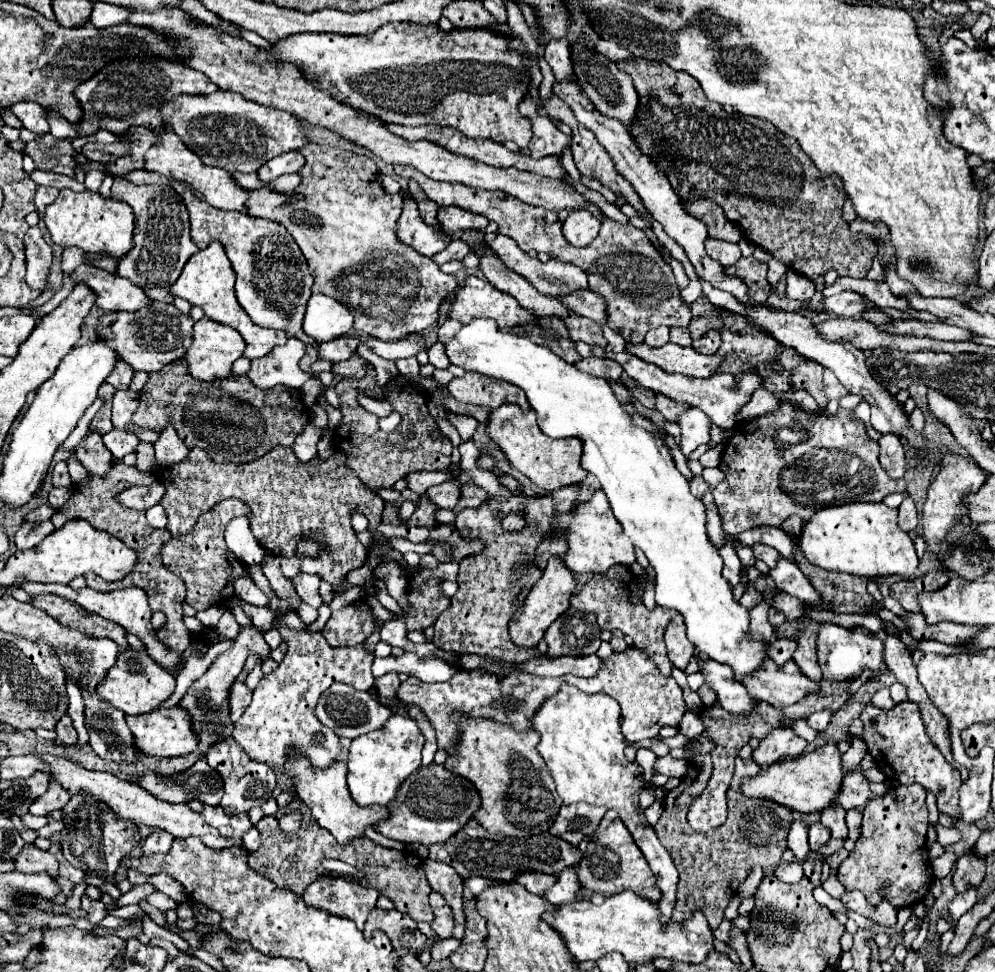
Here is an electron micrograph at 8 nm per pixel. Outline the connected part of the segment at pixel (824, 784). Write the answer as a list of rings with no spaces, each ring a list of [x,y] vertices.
[[[828,742],[826,746],[810,754],[782,760],[778,764],[772,764],[766,772],[762,770],[756,778],[744,780],[742,792],[744,796],[756,796],[756,798],[764,796],[778,804],[786,804],[790,810],[810,814],[810,812],[822,812],[824,808],[830,808],[836,804],[836,798],[842,788],[842,780],[844,780],[842,754],[836,742]]]

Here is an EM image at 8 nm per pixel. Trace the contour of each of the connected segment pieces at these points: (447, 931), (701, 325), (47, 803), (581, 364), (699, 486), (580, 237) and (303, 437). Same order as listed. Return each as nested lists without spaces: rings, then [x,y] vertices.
[[[432,892],[430,894],[430,904],[432,904],[432,910],[436,914],[436,920],[432,922],[432,930],[436,932],[434,938],[428,940],[434,942],[434,940],[440,940],[440,938],[448,938],[452,936],[452,930],[454,930],[454,916],[452,916],[452,908],[446,904],[444,896],[438,894],[438,892]]]
[[[698,298],[694,304],[690,304],[692,308],[692,322],[690,322],[688,329],[693,340],[697,340],[708,332],[710,328],[720,330],[720,320],[716,320],[716,312],[712,312],[712,304],[708,302],[708,298]]]
[[[52,780],[48,792],[44,796],[40,796],[40,800],[34,800],[34,804],[30,808],[30,814],[34,814],[34,816],[48,816],[54,810],[62,810],[68,800],[70,800],[70,794],[64,792],[64,788],[60,788],[60,784],[56,784]]]
[[[594,356],[582,358],[576,362],[576,368],[604,380],[620,380],[622,374],[622,366],[612,358],[594,358]]]
[[[702,476],[692,478],[692,480],[690,480],[690,488],[692,488],[692,494],[694,494],[696,498],[702,498],[702,496],[704,496],[704,494],[710,490],[708,482],[706,482]]]
[[[588,210],[570,212],[570,216],[562,224],[562,232],[572,246],[588,246],[600,232],[600,220],[592,216]]]
[[[310,424],[304,428],[304,432],[296,438],[296,444],[292,446],[298,460],[308,462],[308,460],[312,460],[316,456],[316,444],[318,444],[320,436],[322,436],[322,430],[318,430],[318,428],[310,426]]]

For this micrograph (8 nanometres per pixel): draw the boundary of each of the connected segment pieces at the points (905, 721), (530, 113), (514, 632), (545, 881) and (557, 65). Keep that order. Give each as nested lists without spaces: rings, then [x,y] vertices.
[[[912,702],[896,704],[892,710],[880,710],[872,704],[864,708],[860,714],[864,720],[862,738],[868,744],[868,752],[874,756],[876,766],[888,776],[898,780],[900,784],[922,784],[926,790],[932,790],[938,798],[938,810],[956,818],[958,808],[958,788],[962,784],[960,770],[946,762],[942,752],[928,740],[924,724],[920,720],[920,710]]]
[[[526,96],[524,102],[520,102],[520,112],[522,112],[522,116],[528,116],[532,120],[534,134],[532,134],[530,144],[528,144],[532,158],[538,160],[544,156],[562,156],[564,150],[572,146],[570,136],[560,132],[550,118],[540,116],[536,112],[536,104],[530,96]]]
[[[550,556],[548,560],[548,566],[544,568],[544,574],[542,578],[534,584],[534,588],[530,590],[526,602],[521,606],[522,614],[517,615],[516,620],[509,622],[509,634],[510,638],[518,644],[518,646],[524,646],[524,648],[530,648],[530,646],[536,646],[546,628],[562,614],[570,608],[570,598],[572,594],[576,592],[576,578],[572,574],[572,570],[568,570],[568,566],[564,564],[564,560],[560,556]]]
[[[524,872],[516,878],[516,882],[520,882],[528,892],[532,894],[540,894],[544,896],[544,892],[548,888],[552,888],[556,884],[558,876],[548,876],[548,874],[540,874],[540,872]]]
[[[550,38],[544,48],[544,60],[550,64],[556,80],[572,80],[572,66],[568,56],[568,38]]]

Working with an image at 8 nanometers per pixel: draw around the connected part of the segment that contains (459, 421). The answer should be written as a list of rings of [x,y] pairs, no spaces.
[[[446,410],[446,416],[458,428],[458,432],[462,436],[462,442],[468,440],[468,438],[472,438],[472,434],[474,434],[474,430],[478,426],[478,420],[476,418],[472,418],[468,414],[454,414],[454,412],[448,412],[448,410]]]

